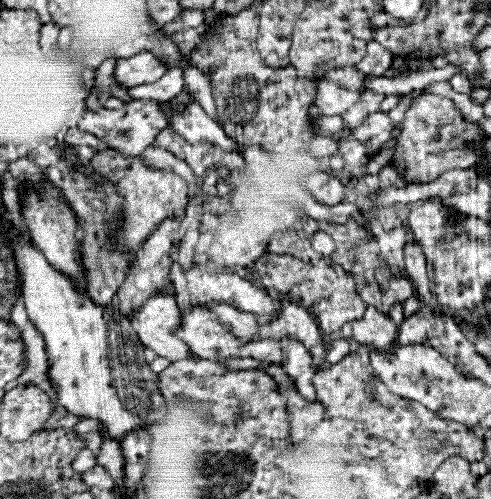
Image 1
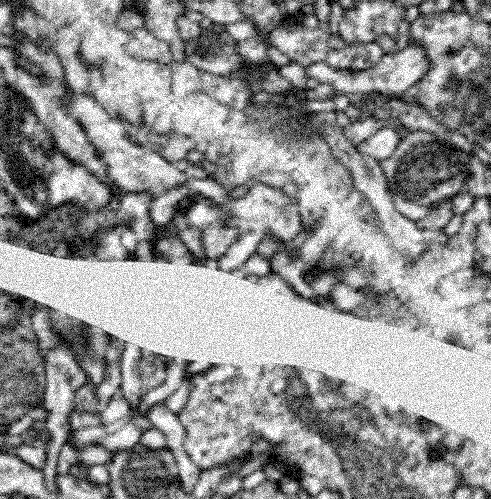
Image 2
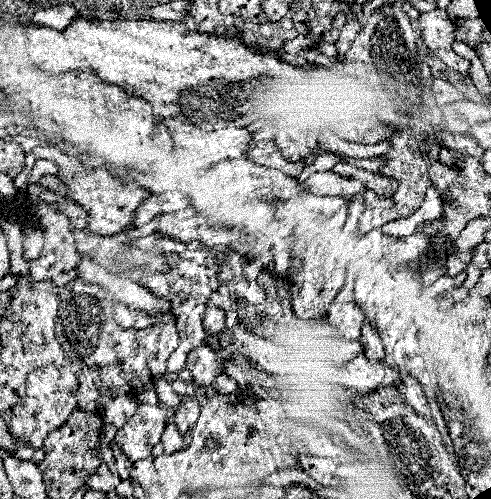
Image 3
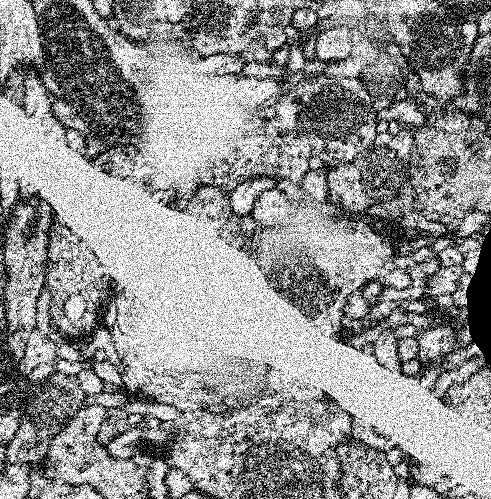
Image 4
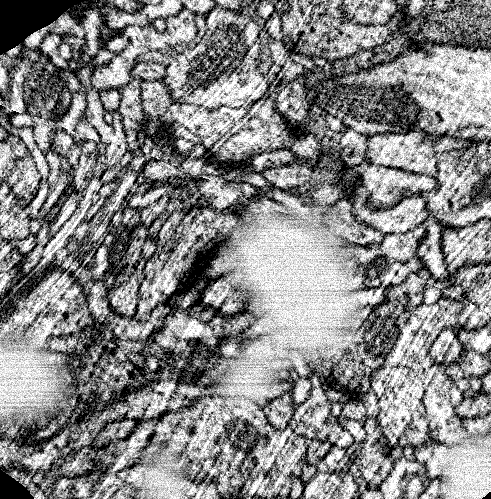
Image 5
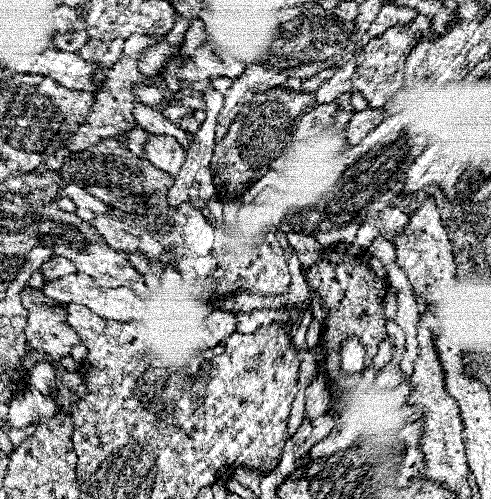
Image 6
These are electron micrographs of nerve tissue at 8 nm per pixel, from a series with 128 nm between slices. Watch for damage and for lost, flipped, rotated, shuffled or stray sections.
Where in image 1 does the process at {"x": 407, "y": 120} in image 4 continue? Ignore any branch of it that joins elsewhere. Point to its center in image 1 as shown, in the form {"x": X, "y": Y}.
{"x": 326, "y": 290}

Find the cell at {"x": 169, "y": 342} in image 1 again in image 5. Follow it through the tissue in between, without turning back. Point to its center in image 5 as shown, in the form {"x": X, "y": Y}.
{"x": 415, "y": 149}

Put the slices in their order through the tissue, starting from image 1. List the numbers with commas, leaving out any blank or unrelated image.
1, 3, 5, 2, 6, 4

